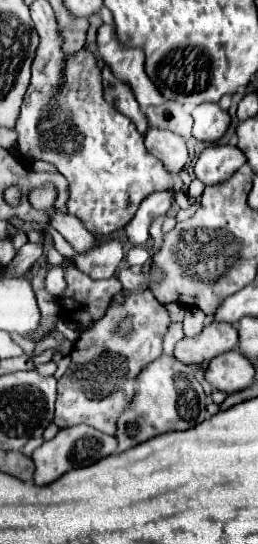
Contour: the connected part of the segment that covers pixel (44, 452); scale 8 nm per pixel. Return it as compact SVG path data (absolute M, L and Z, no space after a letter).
M74 425L74 427L66 427L60 429L58 435L50 441L46 441L44 445L40 445L34 453L32 453L32 461L34 461L34 483L36 485L48 485L52 481L56 481L58 477L62 477L64 473L78 469L78 467L86 467L92 465L112 453L116 453L118 449L118 441L110 435L100 433L98 429L90 427L90 425Z

